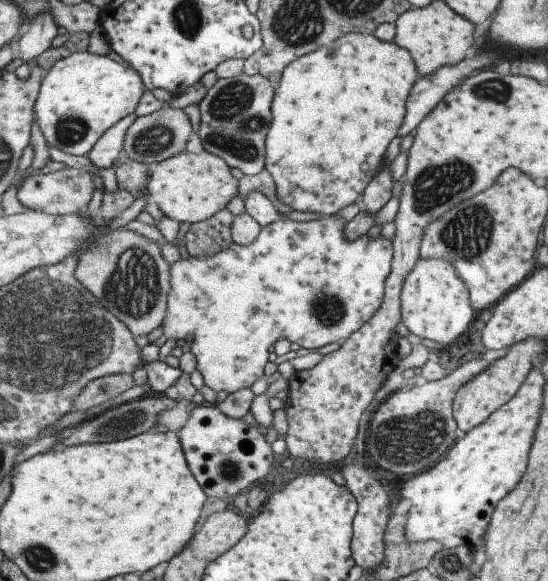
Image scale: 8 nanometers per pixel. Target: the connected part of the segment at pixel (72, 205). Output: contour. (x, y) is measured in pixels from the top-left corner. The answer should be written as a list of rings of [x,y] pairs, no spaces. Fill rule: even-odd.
[[[65,168],[61,172],[51,172],[51,174],[35,174],[17,192],[17,200],[27,208],[35,212],[43,212],[49,216],[69,216],[69,214],[81,214],[89,208],[93,202],[95,190],[99,182],[95,180],[93,174],[79,170],[79,168]]]

